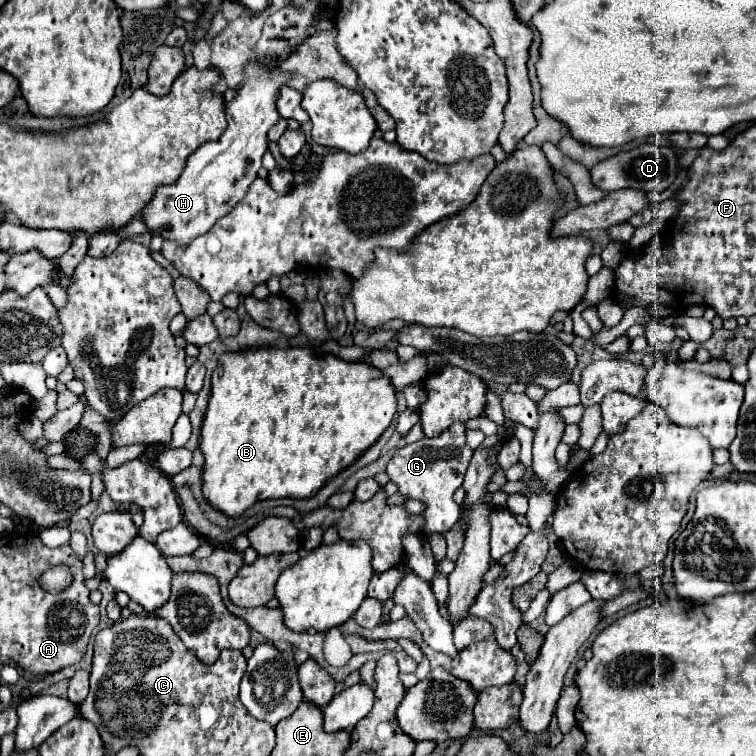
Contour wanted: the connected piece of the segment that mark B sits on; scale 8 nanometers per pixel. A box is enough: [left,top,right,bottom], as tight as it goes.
[201,347,397,517]

